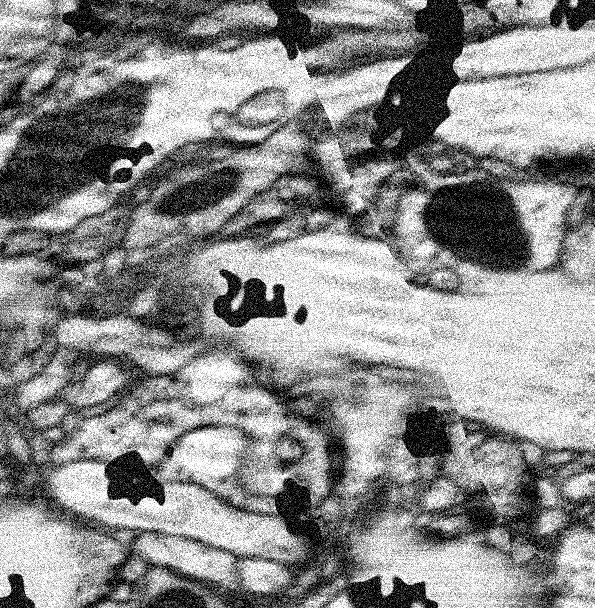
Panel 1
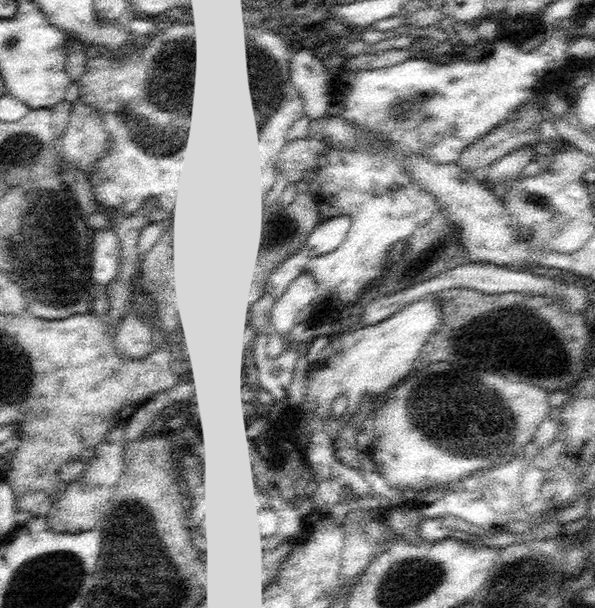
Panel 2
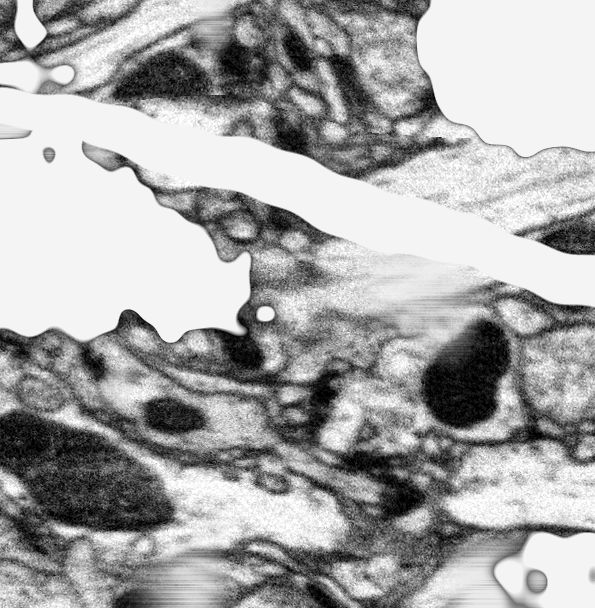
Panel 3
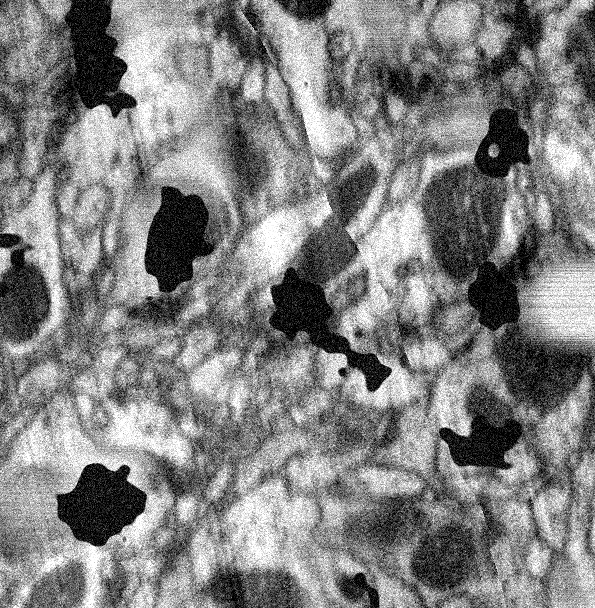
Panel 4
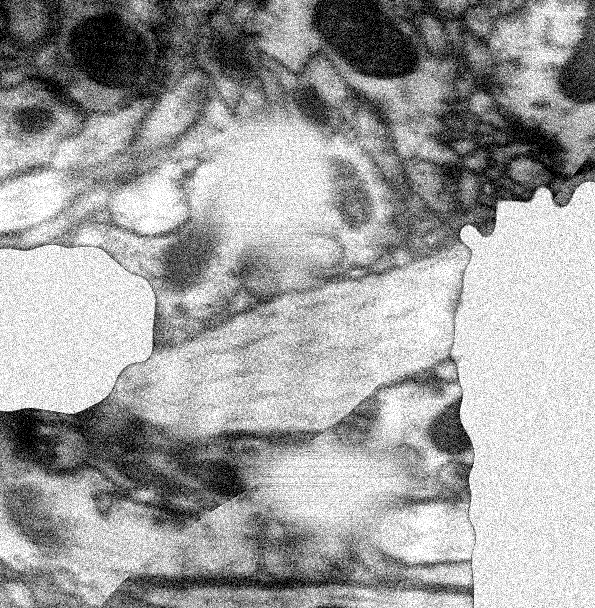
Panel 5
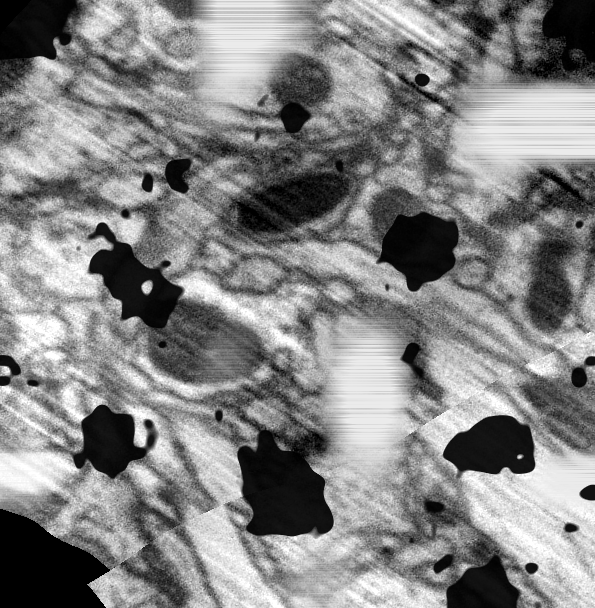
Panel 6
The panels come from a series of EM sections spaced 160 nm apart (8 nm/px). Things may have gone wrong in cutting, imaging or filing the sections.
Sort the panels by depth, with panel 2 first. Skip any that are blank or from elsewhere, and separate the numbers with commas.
2, 4, 6, 3, 1, 5

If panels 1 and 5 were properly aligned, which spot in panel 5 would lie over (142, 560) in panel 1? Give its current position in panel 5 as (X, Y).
(87, 116)

